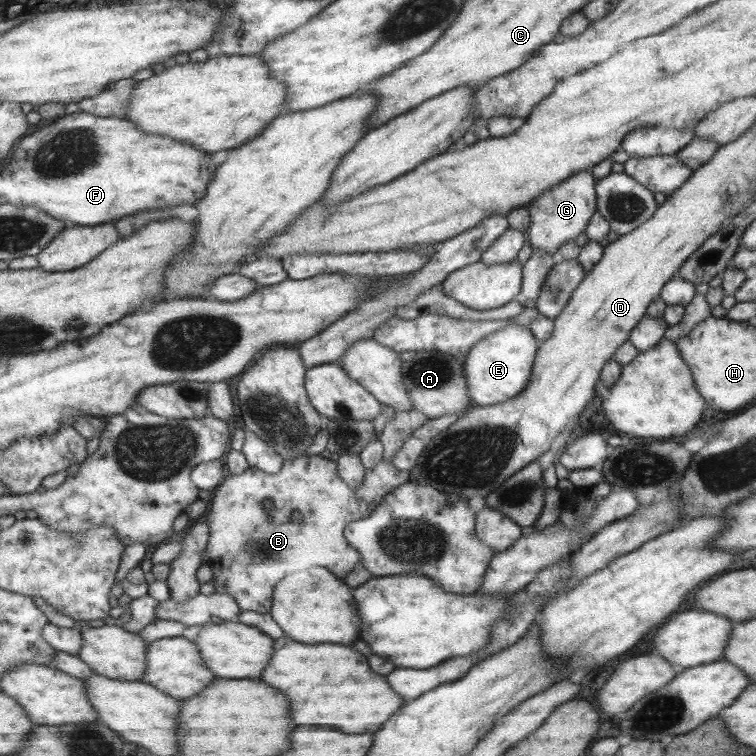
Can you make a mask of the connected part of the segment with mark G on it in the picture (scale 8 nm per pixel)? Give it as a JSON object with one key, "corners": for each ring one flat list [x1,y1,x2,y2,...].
{"corners":[[592,169,577,172,571,177,544,191,528,206,530,213,529,242,533,249,540,249,557,256,558,248,568,241,576,240,585,232,592,215,596,213,596,177]]}

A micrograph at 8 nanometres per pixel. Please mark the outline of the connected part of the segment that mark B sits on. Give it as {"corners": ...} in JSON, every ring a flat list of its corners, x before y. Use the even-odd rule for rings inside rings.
{"corners":[[308,454,286,460,283,471,278,474,264,472,258,467,249,468,244,474,229,474,213,493,212,509,207,516,207,522,212,527,208,563,215,570,212,583,217,592,232,594,244,610,271,613,275,606,277,584,290,573,326,567,345,579,359,564,365,564,363,553,348,540,347,528,356,521,371,517,390,492,410,482,411,473,398,468,392,461,384,460,368,471,362,486,352,487,341,475,338,457],[266,500,273,501,273,509,266,508],[296,510,303,515,300,523,290,521]]}

